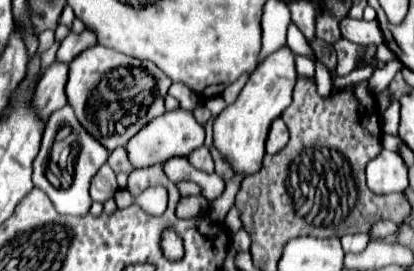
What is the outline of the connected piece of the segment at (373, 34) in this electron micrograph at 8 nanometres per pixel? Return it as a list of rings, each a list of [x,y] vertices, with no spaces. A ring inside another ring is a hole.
[[[342,20],[342,36],[354,44],[372,44],[382,42],[382,30],[378,28],[378,20]]]

